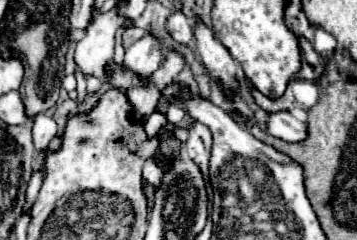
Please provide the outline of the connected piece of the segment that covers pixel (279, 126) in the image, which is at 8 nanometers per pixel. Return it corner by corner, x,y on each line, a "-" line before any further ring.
293,109
268,114
268,134
286,142
300,142
307,137
307,111

